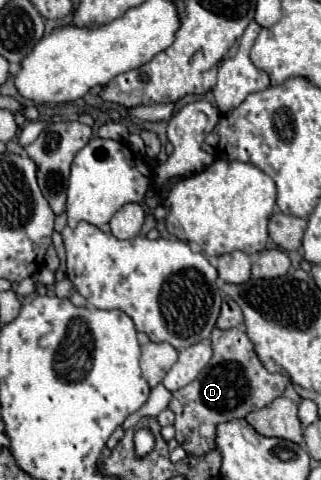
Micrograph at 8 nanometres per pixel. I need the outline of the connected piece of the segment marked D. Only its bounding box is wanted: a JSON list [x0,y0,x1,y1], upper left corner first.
[169,328,301,456]

